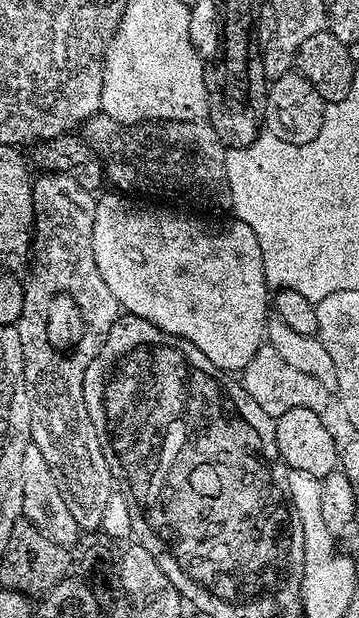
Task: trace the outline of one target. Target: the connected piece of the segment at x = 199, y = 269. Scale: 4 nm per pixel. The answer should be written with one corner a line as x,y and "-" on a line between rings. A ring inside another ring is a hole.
117,191
108,192
97,197
93,250
95,267
99,267
99,275
103,275
103,283
115,295
118,306
126,314
147,319
163,333
195,343
217,369
244,371
255,351
262,347
271,316
271,286
265,280
263,251
259,239
255,239
255,231
236,219
204,221
201,217
140,205
133,201
137,199

